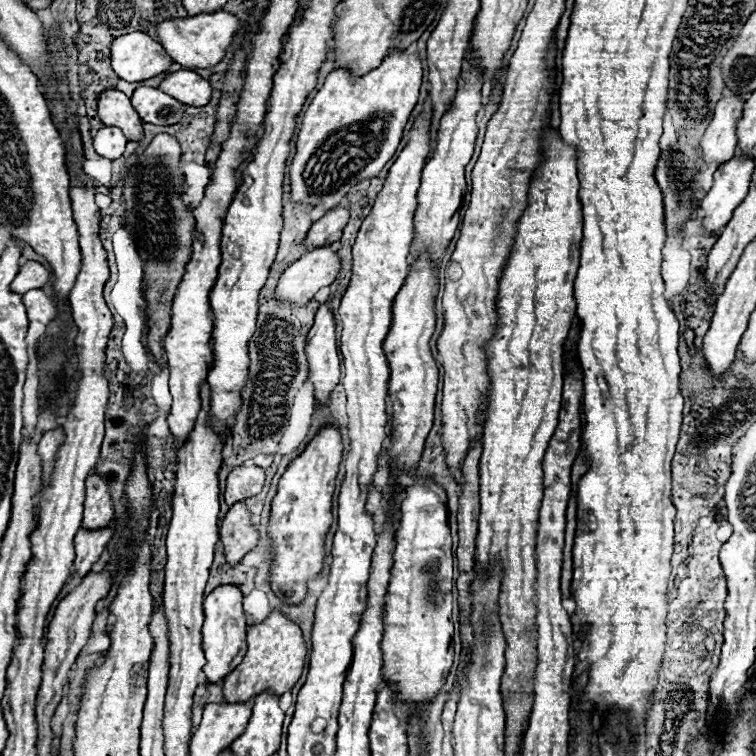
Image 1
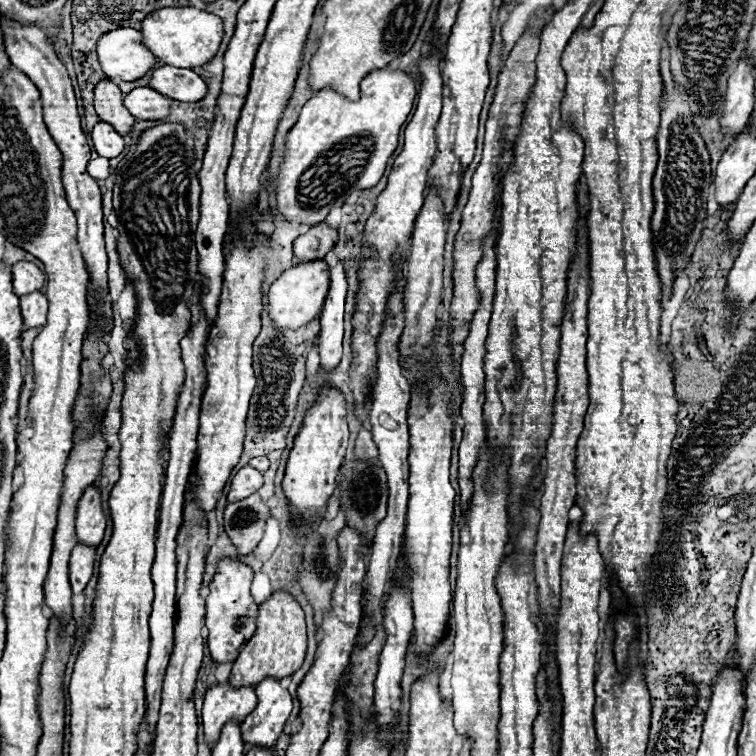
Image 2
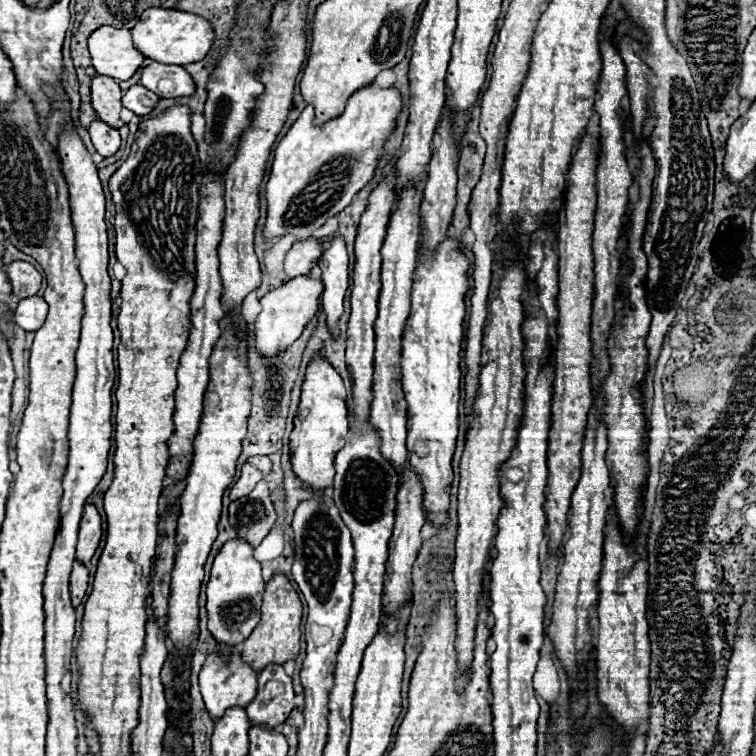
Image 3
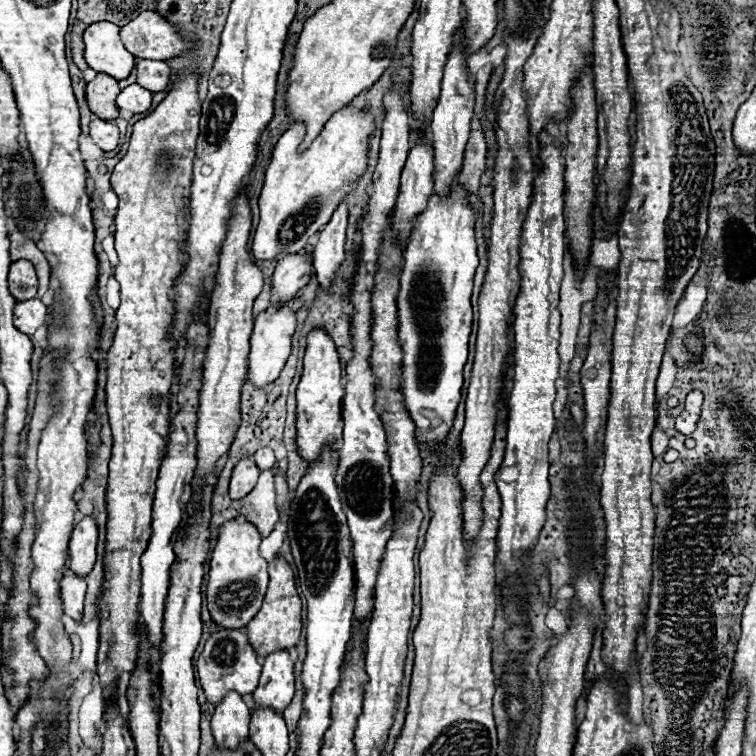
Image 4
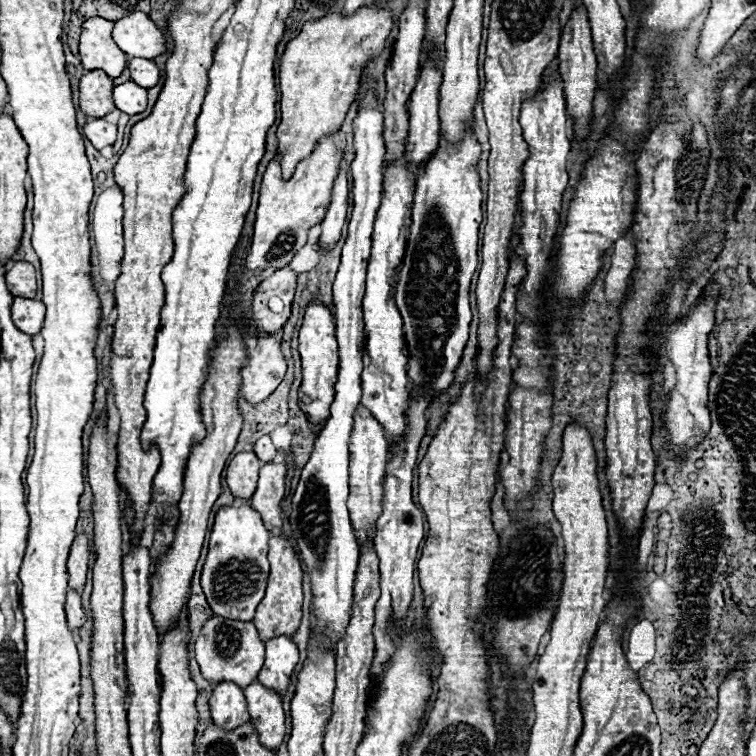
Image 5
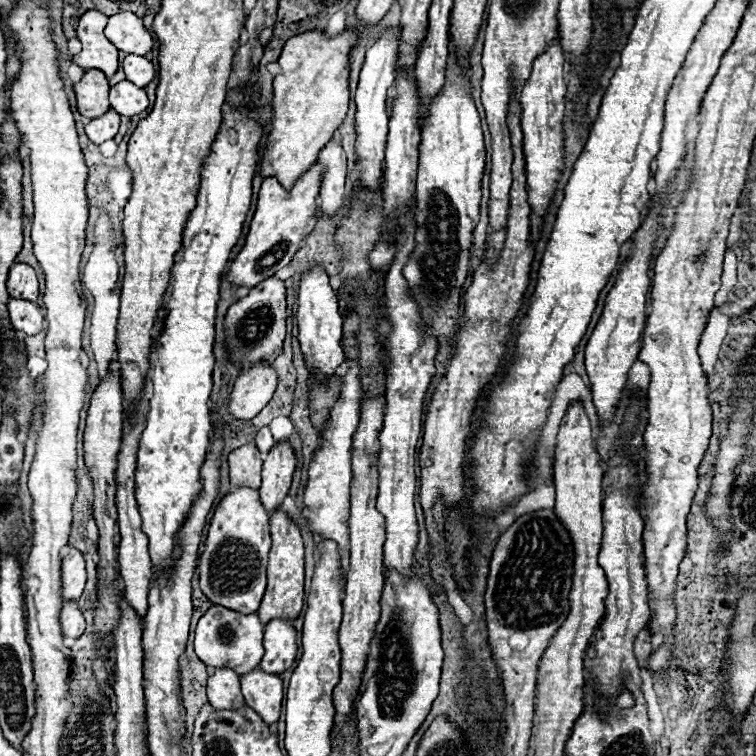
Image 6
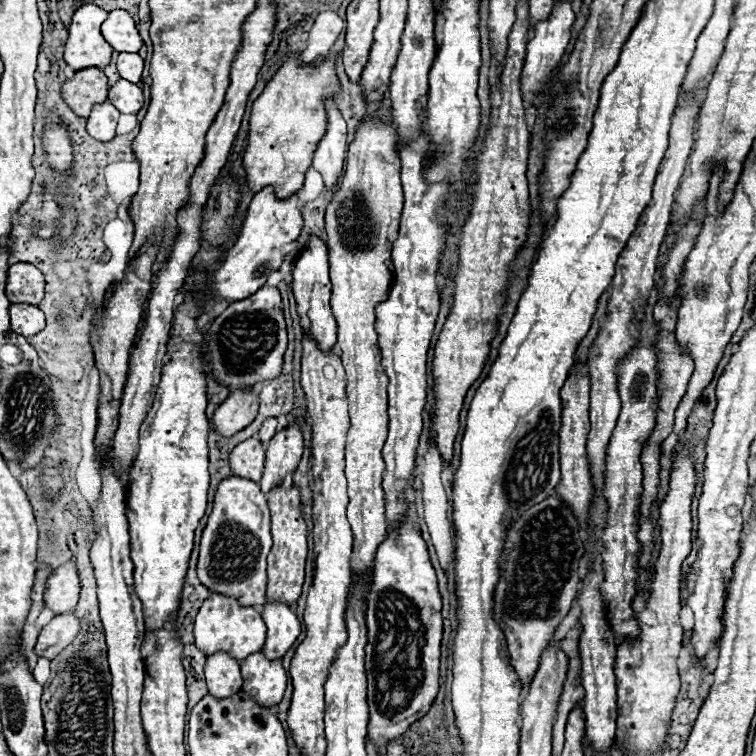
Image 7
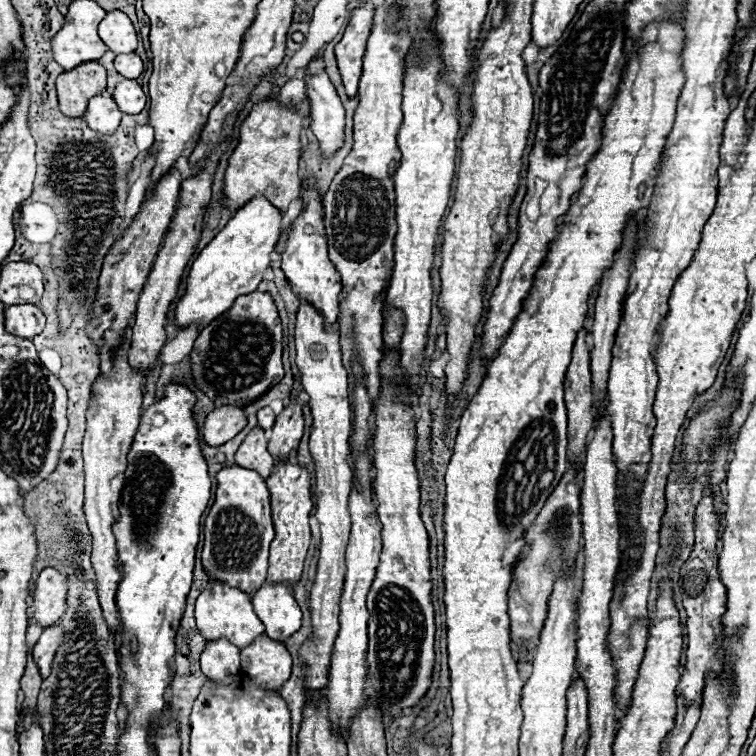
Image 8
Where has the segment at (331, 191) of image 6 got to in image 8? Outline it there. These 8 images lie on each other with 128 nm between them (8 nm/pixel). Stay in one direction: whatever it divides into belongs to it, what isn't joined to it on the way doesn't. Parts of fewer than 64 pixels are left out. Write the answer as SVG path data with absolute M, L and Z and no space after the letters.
M324 70L306 80L306 94L310 104L310 130L320 142L326 158L344 142L344 108Z

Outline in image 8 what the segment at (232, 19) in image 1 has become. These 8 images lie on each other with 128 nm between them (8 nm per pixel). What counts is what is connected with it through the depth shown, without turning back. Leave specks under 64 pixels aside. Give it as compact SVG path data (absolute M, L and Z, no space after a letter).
M112 10L104 16L104 20L98 24L98 34L114 54L134 52L138 46L136 30L130 18L120 10Z

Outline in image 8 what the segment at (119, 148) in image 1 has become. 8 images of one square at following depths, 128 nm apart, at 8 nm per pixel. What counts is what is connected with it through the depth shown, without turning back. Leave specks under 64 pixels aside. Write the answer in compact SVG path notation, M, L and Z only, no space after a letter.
M94 96L88 102L88 110L84 114L84 120L96 132L114 132L120 124L120 118L122 112L118 110L112 96Z

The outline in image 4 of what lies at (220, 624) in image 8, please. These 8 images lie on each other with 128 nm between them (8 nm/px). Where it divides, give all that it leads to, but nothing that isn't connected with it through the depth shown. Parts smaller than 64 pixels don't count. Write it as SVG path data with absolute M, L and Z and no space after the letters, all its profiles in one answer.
M218 628L204 644L204 650L196 662L200 684L204 688L204 694L210 702L216 704L216 700L222 700L222 696L230 690L236 690L238 694L246 696L252 694L258 686L258 676L262 672L262 664L258 662L258 654L252 646L248 646L248 630L246 628Z

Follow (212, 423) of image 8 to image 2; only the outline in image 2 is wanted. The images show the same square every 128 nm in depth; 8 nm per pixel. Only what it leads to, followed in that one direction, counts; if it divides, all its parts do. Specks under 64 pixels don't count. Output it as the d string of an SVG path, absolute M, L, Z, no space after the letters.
M306 262L284 270L284 274L270 286L268 292L268 314L278 330L298 330L310 320L314 320L324 306L324 298L328 294L330 276L326 274L326 262Z

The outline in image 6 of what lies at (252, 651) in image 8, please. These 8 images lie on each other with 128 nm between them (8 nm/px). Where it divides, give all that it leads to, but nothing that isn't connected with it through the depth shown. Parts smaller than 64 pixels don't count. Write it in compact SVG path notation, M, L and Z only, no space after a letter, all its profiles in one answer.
M254 668L248 674L244 674L240 682L246 706L254 708L266 724L272 726L274 722L278 722L284 698L282 678L278 674L264 672L262 668Z

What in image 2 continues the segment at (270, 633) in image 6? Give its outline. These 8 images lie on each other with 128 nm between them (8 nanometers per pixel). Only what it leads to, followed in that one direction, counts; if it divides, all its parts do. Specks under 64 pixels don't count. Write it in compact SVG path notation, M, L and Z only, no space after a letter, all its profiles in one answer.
M264 678L256 686L258 706L242 722L242 738L250 744L276 744L292 712L292 696L278 678Z

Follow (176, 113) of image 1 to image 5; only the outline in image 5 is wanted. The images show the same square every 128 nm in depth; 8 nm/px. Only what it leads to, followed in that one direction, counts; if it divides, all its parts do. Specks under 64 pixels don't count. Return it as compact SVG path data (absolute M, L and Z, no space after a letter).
M124 82L120 86L114 86L114 104L120 112L126 112L130 116L140 114L146 110L148 94L144 88L136 86L134 82Z

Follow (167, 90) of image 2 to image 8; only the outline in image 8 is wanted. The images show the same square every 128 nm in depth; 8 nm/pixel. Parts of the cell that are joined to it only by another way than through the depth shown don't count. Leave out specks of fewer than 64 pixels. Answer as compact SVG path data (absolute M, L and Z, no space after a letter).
M130 52L130 54L118 54L114 58L114 68L118 70L120 76L136 80L142 74L144 64L142 64L142 58L136 52Z

